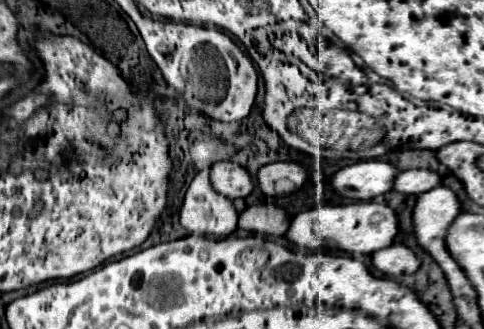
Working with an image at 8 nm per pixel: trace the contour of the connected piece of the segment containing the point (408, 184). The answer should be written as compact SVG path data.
M409 169L397 175L395 179L395 191L401 193L409 193L409 195L417 195L417 193L425 193L433 187L441 185L441 175L437 171L431 169Z

